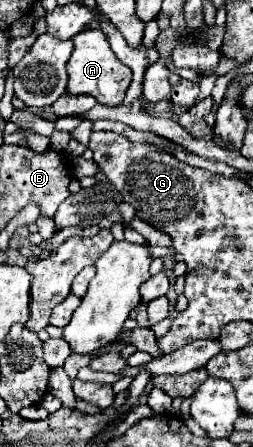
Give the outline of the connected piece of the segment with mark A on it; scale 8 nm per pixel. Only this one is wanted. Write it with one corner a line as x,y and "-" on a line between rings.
85,29
73,37
75,51
67,63
67,73
69,73
69,83
67,83
67,93
71,95
91,95
97,99
101,105
117,107
123,105
125,91
131,85
133,73
127,65
123,65
115,53
109,47
107,35
101,29

